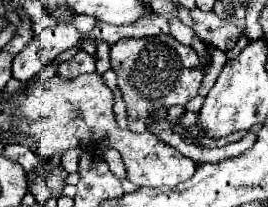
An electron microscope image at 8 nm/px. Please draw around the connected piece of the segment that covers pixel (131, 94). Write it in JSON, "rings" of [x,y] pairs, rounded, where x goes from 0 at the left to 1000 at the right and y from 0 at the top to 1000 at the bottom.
{"rings":[[[634,164],[440,193],[410,222],[410,280],[418,329],[440,357],[440,415],[455,435],[485,580],[545,580],[560,541],[582,541],[612,512],[694,512],[739,454],[746,396],[761,377],[739,261]]]}

